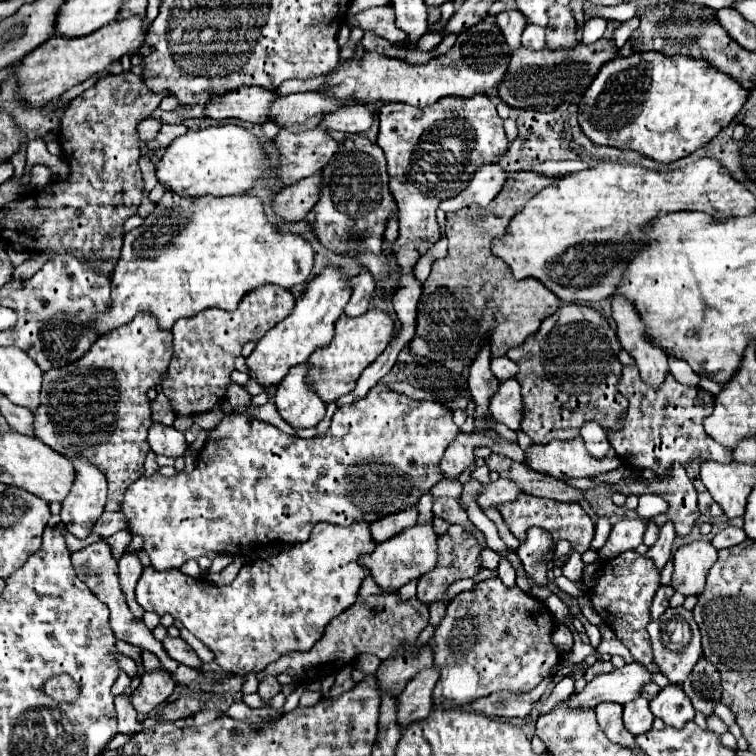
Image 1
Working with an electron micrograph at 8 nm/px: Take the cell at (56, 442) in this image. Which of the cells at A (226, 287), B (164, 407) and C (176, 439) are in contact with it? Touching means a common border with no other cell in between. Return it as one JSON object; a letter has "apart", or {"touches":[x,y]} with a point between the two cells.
{"A":{"touches":[134,317]},"B":{"touches":[151,412]},"C":{"touches":[147,435]}}

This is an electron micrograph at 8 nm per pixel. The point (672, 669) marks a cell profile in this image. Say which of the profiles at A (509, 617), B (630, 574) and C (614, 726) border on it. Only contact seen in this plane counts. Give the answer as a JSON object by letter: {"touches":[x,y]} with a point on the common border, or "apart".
{"A":"apart","B":{"touches":[650,640]},"C":"apart"}

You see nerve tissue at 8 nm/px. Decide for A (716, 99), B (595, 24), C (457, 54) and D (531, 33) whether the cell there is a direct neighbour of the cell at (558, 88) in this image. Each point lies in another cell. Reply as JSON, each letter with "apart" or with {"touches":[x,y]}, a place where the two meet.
{"A":{"touches":[596,74]},"B":{"touches":[596,40]},"C":{"touches":[506,71]},"D":{"touches":[533,49]}}

